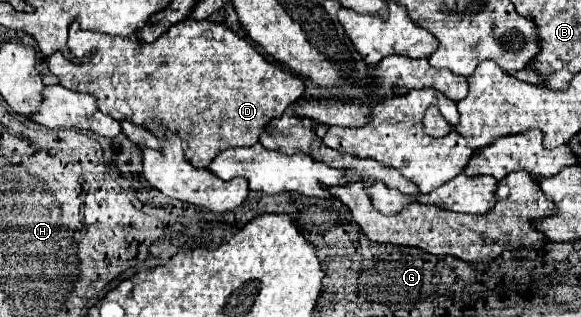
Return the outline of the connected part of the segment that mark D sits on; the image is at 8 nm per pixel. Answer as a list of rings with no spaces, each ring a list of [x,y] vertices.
[[[73,20],[71,26],[69,26],[69,42],[67,42],[67,46],[69,46],[69,52],[71,52],[79,62],[71,62],[71,60],[65,58],[63,54],[53,54],[53,56],[49,58],[49,70],[61,78],[61,82],[59,82],[61,86],[65,86],[65,88],[69,88],[69,90],[73,90],[73,92],[87,92],[87,94],[91,94],[91,96],[97,96],[97,106],[99,106],[99,110],[101,110],[103,114],[109,114],[109,116],[115,118],[117,122],[125,122],[125,120],[127,120],[127,122],[133,122],[133,124],[137,124],[137,126],[145,126],[145,122],[153,122],[153,120],[163,122],[163,124],[161,124],[161,130],[163,130],[163,128],[169,128],[169,130],[173,130],[173,132],[181,134],[181,138],[183,138],[183,142],[185,142],[185,158],[189,158],[189,162],[191,162],[193,166],[197,166],[197,168],[207,168],[207,164],[209,164],[219,152],[223,152],[223,150],[227,150],[227,148],[233,148],[233,146],[253,146],[253,144],[257,142],[261,130],[265,128],[265,124],[267,124],[269,120],[273,120],[273,118],[279,118],[279,116],[285,112],[285,108],[287,108],[289,104],[293,104],[295,100],[301,98],[301,94],[303,94],[303,90],[305,90],[301,78],[297,78],[295,74],[291,74],[291,72],[287,72],[287,70],[275,66],[273,62],[267,62],[249,42],[245,42],[243,38],[239,38],[233,30],[229,30],[229,28],[221,26],[221,24],[215,24],[215,22],[207,22],[207,20],[181,20],[181,22],[173,24],[167,32],[163,32],[163,34],[161,34],[155,42],[151,42],[151,44],[137,40],[135,34],[133,34],[133,36],[127,36],[127,38],[121,38],[121,36],[103,34],[103,32],[81,30],[81,28],[79,28],[79,22]]]

